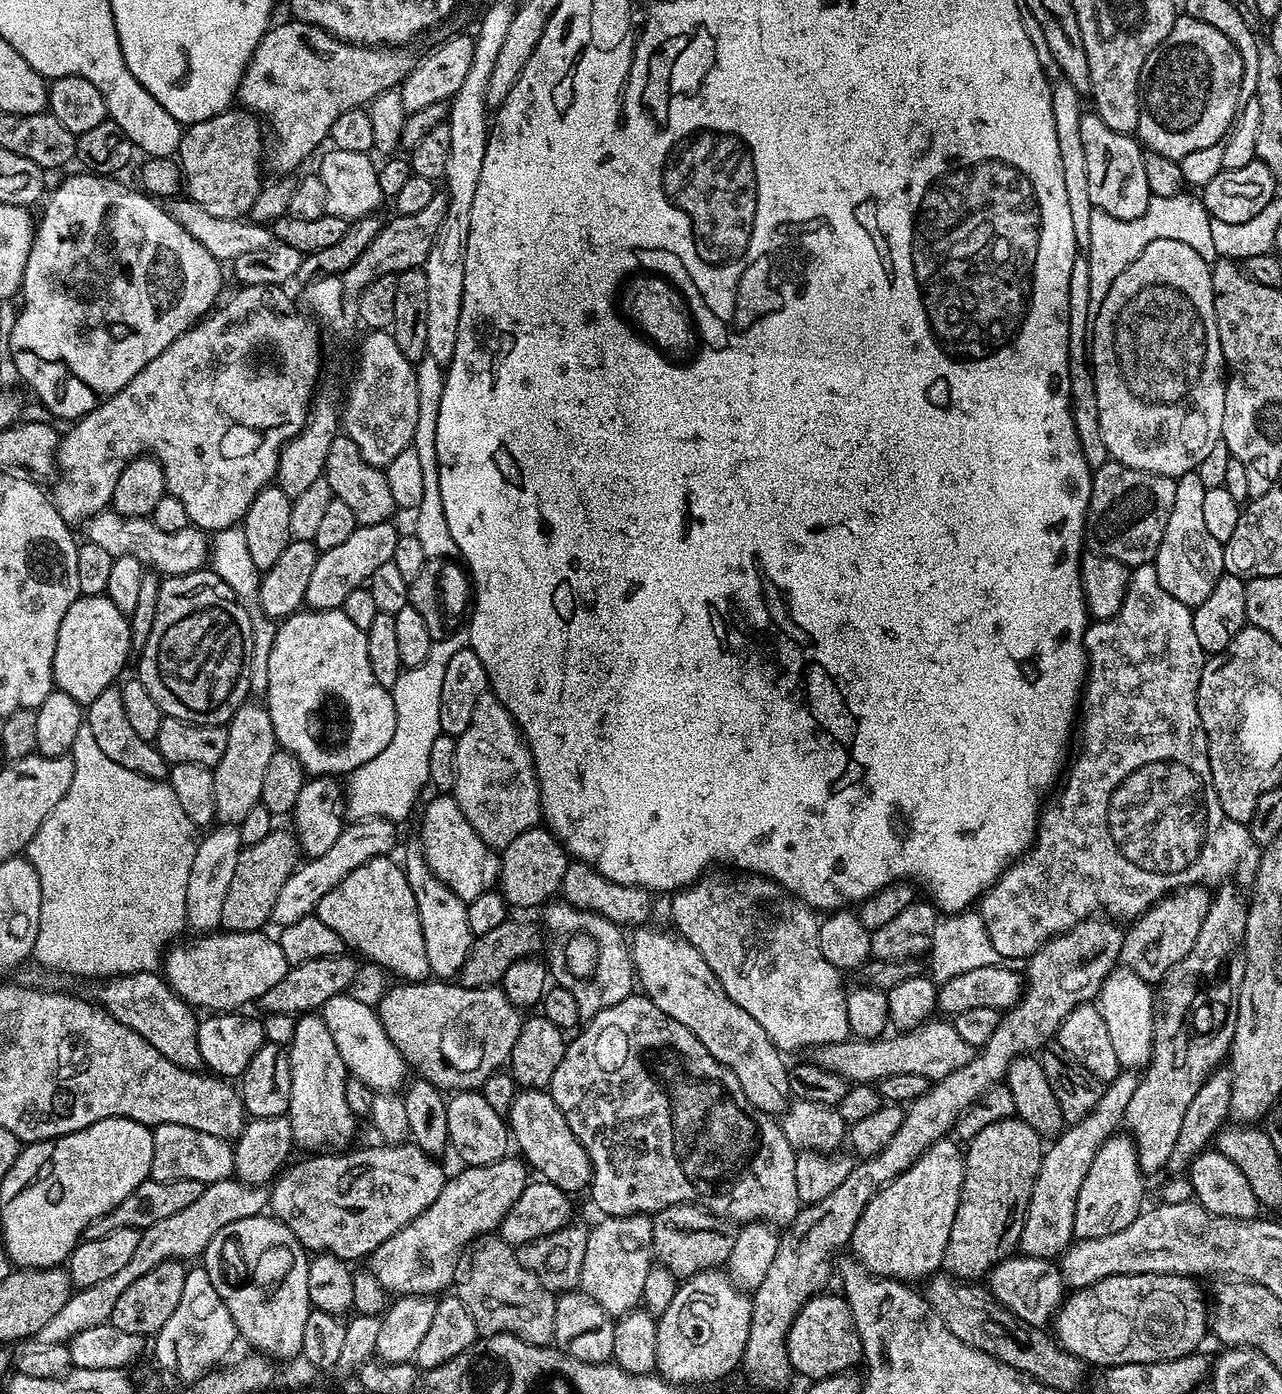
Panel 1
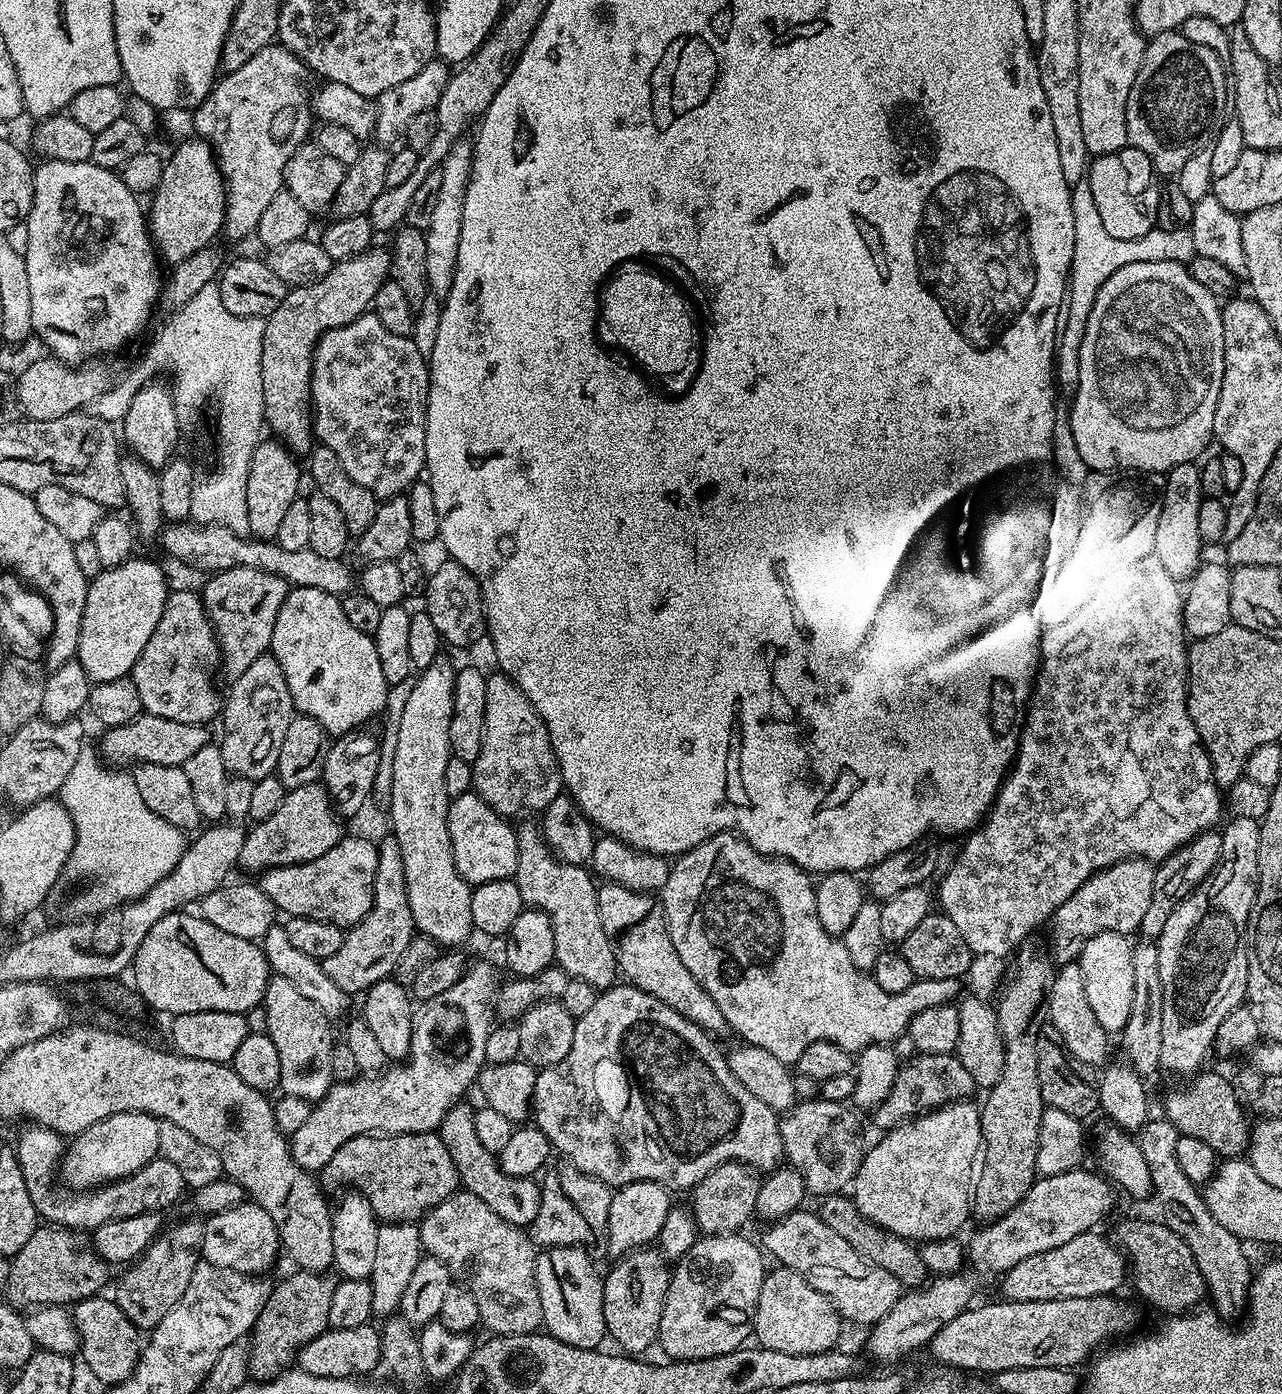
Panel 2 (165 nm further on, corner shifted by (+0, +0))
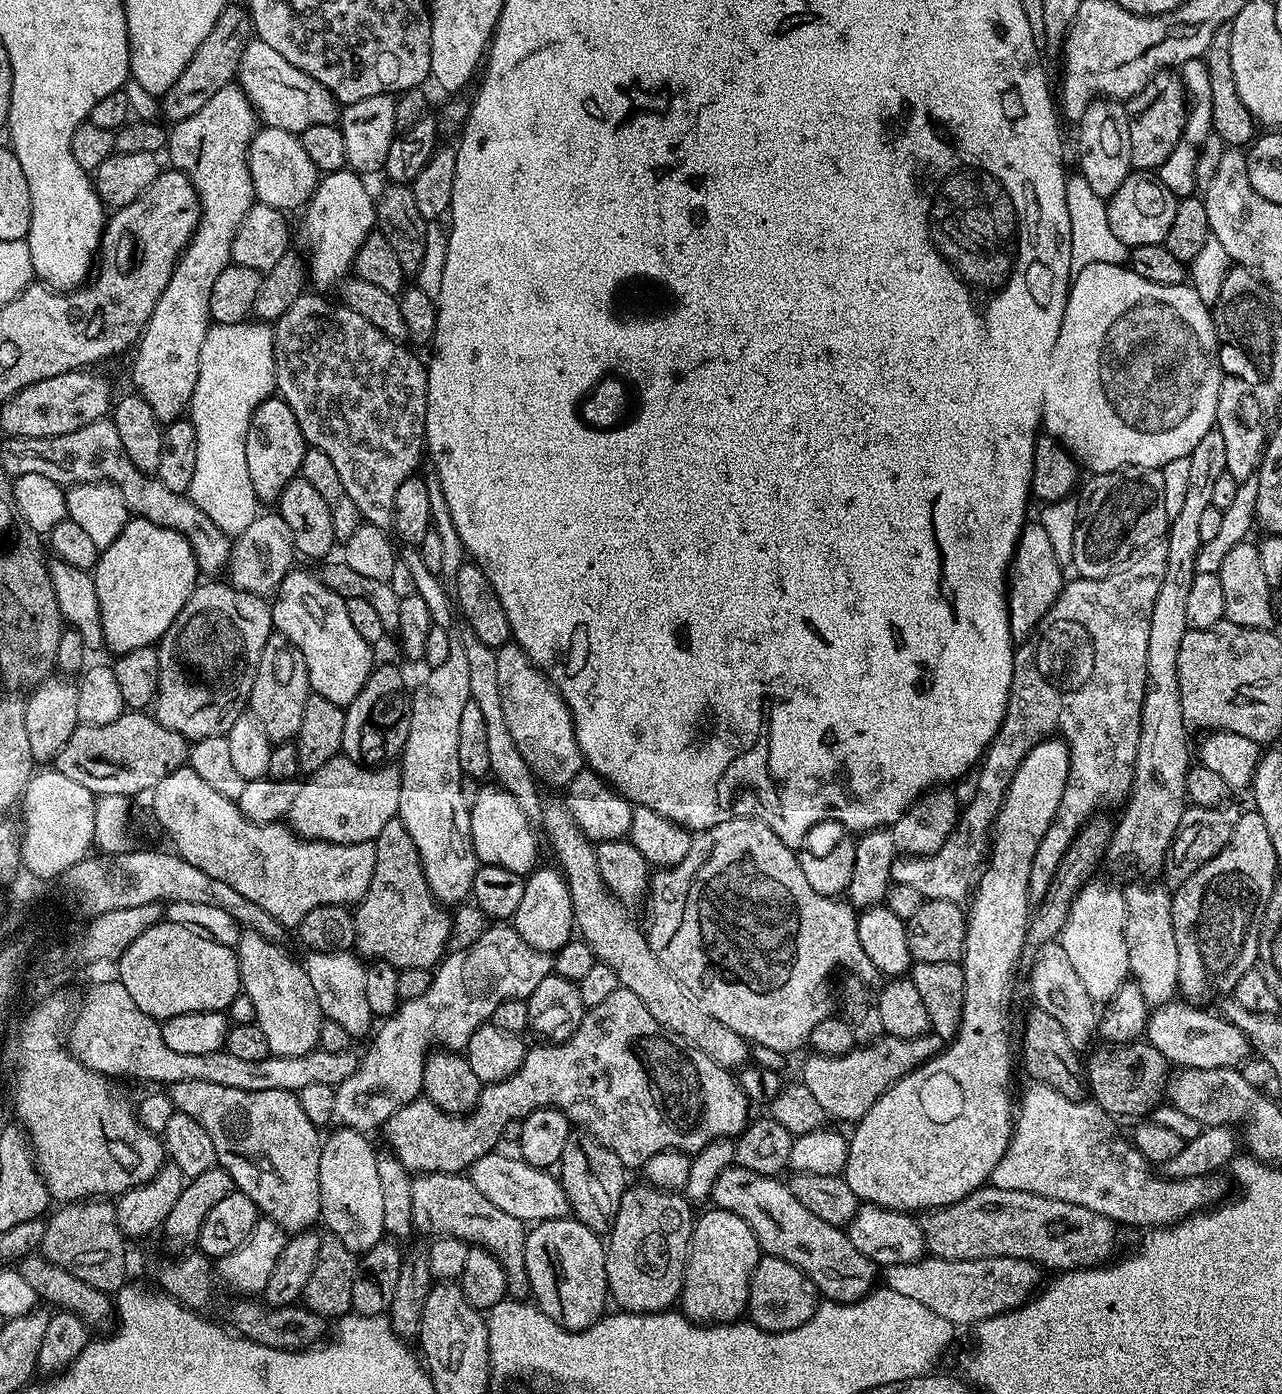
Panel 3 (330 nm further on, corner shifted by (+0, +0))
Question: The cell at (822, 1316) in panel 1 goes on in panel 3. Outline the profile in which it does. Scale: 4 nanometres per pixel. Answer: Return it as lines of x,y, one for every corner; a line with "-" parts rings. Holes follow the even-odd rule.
761,1255
758,1266
748,1283
748,1306
746,1316
763,1332
785,1332
802,1326
814,1314
818,1303
816,1287
790,1262
777,1256

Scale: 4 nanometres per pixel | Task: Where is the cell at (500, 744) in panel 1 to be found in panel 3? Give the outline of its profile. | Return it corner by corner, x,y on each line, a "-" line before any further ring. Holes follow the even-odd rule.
515,642
503,644
496,649
498,658
498,687
502,693
502,711
506,714
506,723
510,735
514,737
514,746
518,746
522,758
526,758
526,766
536,776
537,781
553,784
554,787
563,789
585,767
584,755
580,752
578,738
574,730
574,722
566,702
561,698
556,685
550,683
540,673
540,669
533,664
527,654

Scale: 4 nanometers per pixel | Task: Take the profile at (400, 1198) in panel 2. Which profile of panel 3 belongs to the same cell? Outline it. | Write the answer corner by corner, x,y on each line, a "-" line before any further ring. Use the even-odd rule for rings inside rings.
619,988
610,994
610,998
602,1001
602,1006
585,1011
578,1030
568,1040
540,1042
537,1048
529,1047
522,1058
522,1066
518,1066
510,1078
483,1085
476,1107
471,1112
444,1112
434,1106
434,1102
417,1098
399,1108
382,1125
382,1133
388,1139
390,1152
409,1173
460,1174
491,1153
497,1147
496,1143
501,1143
506,1122
525,1120
539,1108
559,1108
569,1122
575,1127
577,1124
585,1128
584,1132
589,1137
616,1154
626,1169
633,1170
639,1169
648,1159
662,1151
695,1154
710,1142
739,1136
750,1123
748,1107
748,1096
740,1089
729,1069
719,1068
691,1044
673,1038
661,1024
654,1022
654,1014
642,1006
635,994

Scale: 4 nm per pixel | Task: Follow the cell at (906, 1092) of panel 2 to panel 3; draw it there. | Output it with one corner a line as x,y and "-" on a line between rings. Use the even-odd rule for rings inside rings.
930,1030
905,1040
885,1034
872,1044
857,1046
841,1056
809,1055
809,1060
804,1064
802,1083
810,1094
814,1094
825,1117
855,1122
864,1117
866,1110
870,1110
870,1106
874,1106
874,1102
878,1102
886,1090
893,1088
903,1076
918,1066
933,1060
945,1047
946,1041

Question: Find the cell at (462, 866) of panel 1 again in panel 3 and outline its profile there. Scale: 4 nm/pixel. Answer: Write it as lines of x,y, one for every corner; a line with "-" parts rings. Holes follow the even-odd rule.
499,786
481,787
477,801
470,810
470,838
474,842
476,859
480,864
502,866
514,874
527,877
537,867
536,830
522,814
514,794

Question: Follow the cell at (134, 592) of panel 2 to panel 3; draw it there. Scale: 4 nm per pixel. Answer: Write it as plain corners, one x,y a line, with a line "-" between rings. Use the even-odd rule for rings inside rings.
132,518
122,534
118,534
118,538
114,538
114,542
110,542
110,546
101,551
100,561
94,569
94,579
107,651
123,654
130,650
153,647
166,634
166,630
170,630
174,618
182,606
186,606
190,594
197,586
198,569
190,542
186,542
182,534
149,520

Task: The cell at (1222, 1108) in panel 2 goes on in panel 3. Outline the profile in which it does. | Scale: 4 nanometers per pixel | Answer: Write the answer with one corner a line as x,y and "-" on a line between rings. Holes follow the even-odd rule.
1147,1042
1100,1047
1104,1048
1097,1052
1089,1051
1089,1056
1086,1056
1086,1079
1091,1099
1113,1118
1147,1117
1165,1099
1166,1073
1170,1068
1168,1059

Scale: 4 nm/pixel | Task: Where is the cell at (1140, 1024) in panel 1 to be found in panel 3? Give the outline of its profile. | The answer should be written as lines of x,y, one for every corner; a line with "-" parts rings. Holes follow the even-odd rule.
1089,882
1077,894
1070,906
1066,926
1060,932
1058,942
1070,957
1070,963
1082,978
1086,994
1097,1002
1107,1002
1118,994
1120,987
1129,979
1128,951
1126,950
1126,906
1124,894
1119,887

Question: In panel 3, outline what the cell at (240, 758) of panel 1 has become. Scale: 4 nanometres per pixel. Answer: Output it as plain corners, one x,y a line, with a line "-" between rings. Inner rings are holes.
273,631
272,636
266,638
254,686
246,697
251,715
255,716
269,740
288,742
295,737
297,730
302,726
302,710
306,710
306,702
311,692
306,658
302,658
302,654
281,632

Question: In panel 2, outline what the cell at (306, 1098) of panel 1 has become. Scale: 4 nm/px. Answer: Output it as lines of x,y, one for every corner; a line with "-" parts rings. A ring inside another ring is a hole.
273,975
266,986
262,1001
266,1009
266,1026
269,1038
278,1050
282,1066
280,1088
289,1096
306,1098
310,1102
321,1100
333,1086
330,1070
330,1050
334,1043
332,1037
333,1021
310,998
304,997
290,982
290,978

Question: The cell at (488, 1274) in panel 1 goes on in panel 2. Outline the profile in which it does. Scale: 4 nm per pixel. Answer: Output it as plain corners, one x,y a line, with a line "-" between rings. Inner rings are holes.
463,1190
453,1192
450,1198
438,1202
424,1213
418,1224
423,1251
440,1259
452,1272
453,1281
465,1284
478,1301
480,1324
489,1328
489,1333
498,1336
522,1336
532,1334
543,1325
542,1298
536,1281
536,1257
538,1249
525,1229
498,1218
478,1194

